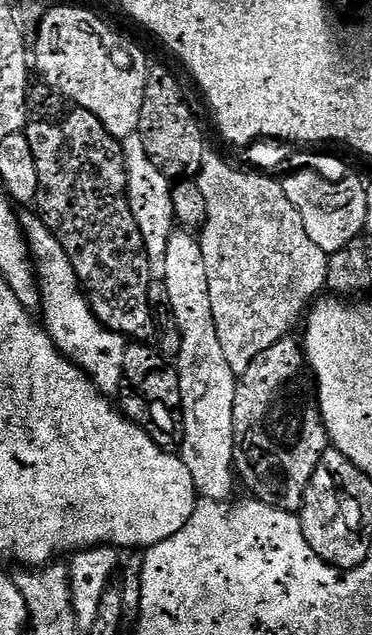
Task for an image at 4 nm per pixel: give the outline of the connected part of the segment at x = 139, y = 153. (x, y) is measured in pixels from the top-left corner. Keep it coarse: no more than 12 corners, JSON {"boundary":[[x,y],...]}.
{"boundary":[[136,135],[122,141],[150,276],[166,275],[172,182]]}

